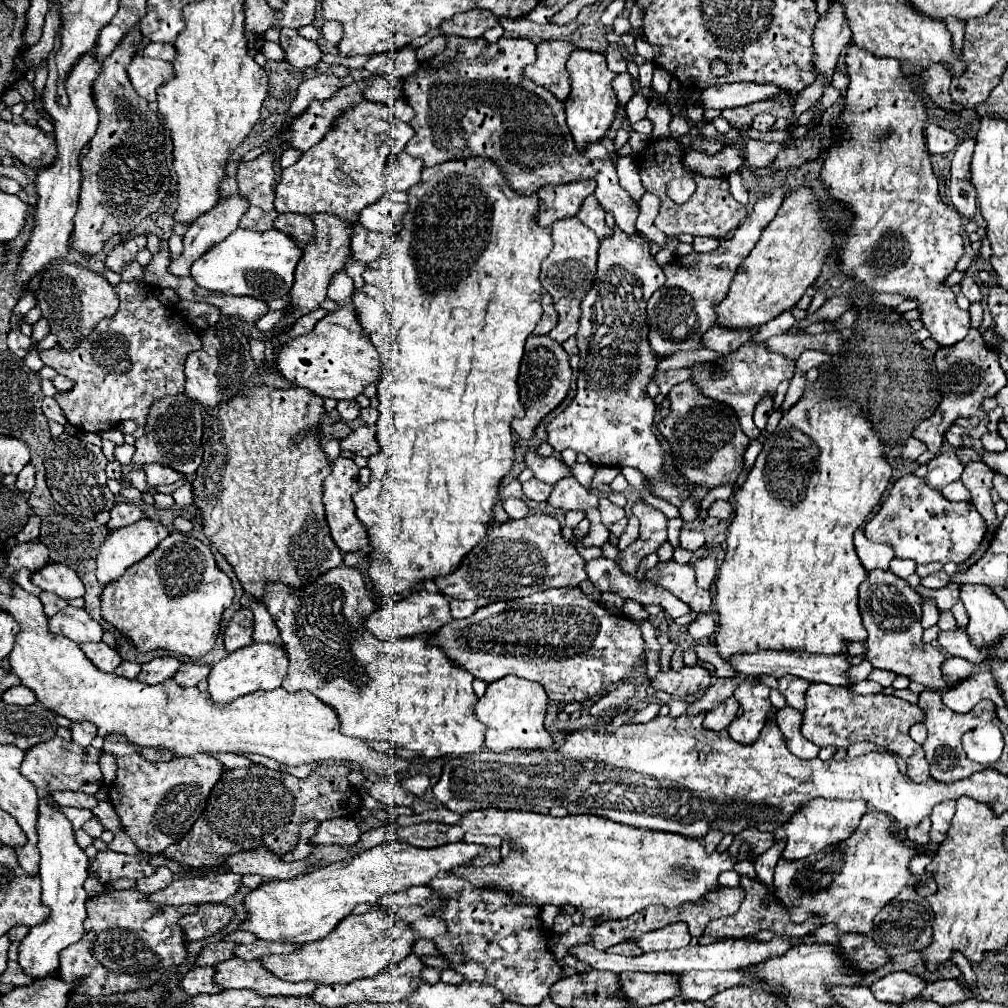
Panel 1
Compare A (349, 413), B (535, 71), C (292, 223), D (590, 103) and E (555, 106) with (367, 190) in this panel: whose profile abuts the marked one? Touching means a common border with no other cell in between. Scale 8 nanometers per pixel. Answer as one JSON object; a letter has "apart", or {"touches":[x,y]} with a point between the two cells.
{"A":"apart","B":"apart","C":{"touches":[296,212]},"D":"apart","E":{"touches":[411,137]}}

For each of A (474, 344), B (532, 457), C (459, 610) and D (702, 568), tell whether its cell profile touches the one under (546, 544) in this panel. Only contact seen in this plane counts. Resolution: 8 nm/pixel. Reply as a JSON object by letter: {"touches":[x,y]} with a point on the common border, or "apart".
{"A":{"touches":[467,553]},"B":"apart","C":{"touches":[466,600]},"D":"apart"}

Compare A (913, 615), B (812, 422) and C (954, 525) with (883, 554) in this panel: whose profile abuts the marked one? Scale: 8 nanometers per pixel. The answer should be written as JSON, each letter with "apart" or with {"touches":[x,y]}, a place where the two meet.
{"A":{"touches":[877,569]},"B":{"touches":[855,551]},"C":{"touches":[879,541]}}

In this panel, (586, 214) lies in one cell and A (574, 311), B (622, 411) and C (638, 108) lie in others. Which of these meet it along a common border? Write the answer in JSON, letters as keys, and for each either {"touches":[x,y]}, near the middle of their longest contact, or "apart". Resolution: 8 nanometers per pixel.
{"A":"apart","B":{"touches":[608,236]},"C":"apart"}

